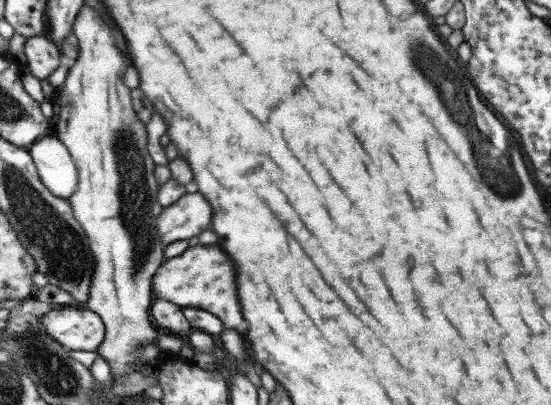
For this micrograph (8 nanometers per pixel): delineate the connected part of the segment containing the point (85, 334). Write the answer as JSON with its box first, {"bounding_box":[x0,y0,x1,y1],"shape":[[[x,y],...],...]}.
{"bounding_box":[43,305,104,351],"shape":[[[75,305],[61,306],[43,314],[43,332],[68,350],[96,351],[104,337],[102,320],[89,309],[71,306]]]}

